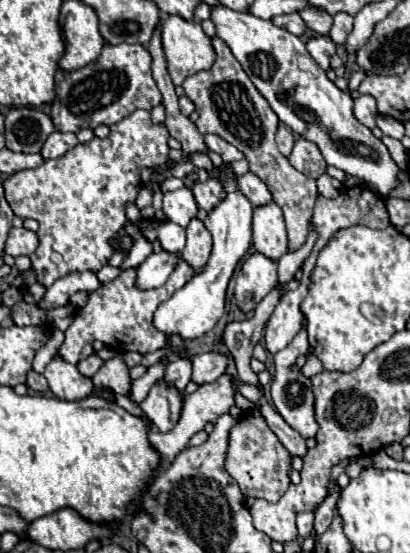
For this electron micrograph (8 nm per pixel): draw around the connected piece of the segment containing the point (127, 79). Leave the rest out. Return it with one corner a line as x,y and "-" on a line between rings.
105,44
101,56
79,68
73,72
65,72
65,70
57,70
55,74
55,100
51,104
51,120
55,124
55,130
59,132
79,132
83,128
97,128
101,124
111,126
119,120
123,120
125,116
129,116
131,112
143,108
143,110
151,110
153,106
161,104
161,92
157,90
153,76
151,76
151,54
147,48
143,48
141,44

